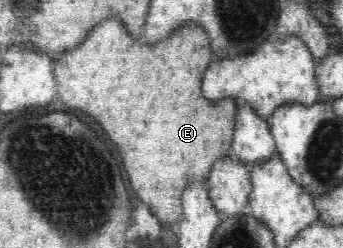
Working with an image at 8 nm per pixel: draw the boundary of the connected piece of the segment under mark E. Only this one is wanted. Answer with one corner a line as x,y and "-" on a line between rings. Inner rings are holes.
116,18
100,22
76,50
53,60
53,76
56,76
62,102
68,108
86,114
90,120
96,120
96,124
112,136
130,188
138,200
148,204
150,213
162,226
172,224
176,228
183,215
181,196
188,180
196,176
196,180
206,182
217,160
231,154
237,106
232,99
224,99
218,106
202,98
203,92
200,92
204,68
207,69
213,60
208,35
196,24
176,30
156,46
144,46
130,38

